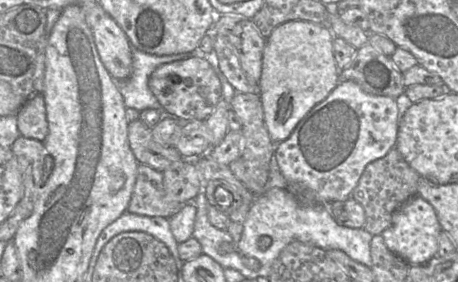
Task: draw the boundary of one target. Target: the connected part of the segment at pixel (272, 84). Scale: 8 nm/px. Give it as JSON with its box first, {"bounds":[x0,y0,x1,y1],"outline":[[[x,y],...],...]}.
{"bounds":[258,20,340,144],"outline":[[[304,20],[285,22],[275,27],[266,39],[258,82],[259,97],[265,126],[275,144],[287,139],[308,112],[323,101],[339,83],[340,69],[334,58],[332,41],[332,35],[326,27]]]}

